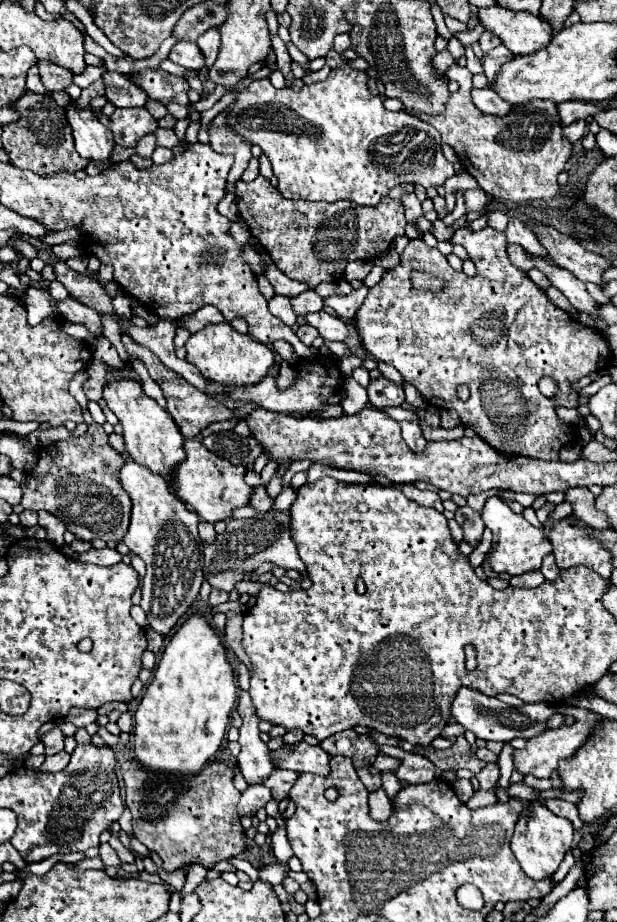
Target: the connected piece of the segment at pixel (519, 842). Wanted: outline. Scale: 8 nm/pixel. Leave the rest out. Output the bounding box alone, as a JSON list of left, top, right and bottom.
[512,802,574,880]

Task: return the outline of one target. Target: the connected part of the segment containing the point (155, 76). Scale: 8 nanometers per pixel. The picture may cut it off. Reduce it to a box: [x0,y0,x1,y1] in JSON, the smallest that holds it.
[130,70,190,106]

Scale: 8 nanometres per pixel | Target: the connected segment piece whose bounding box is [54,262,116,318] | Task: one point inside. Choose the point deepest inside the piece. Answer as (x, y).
(87, 290)

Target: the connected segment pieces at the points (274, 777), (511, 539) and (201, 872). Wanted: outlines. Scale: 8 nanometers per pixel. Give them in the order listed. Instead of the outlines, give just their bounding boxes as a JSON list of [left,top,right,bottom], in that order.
[[264,768,298,802],[482,496,552,576],[166,864,206,898]]

